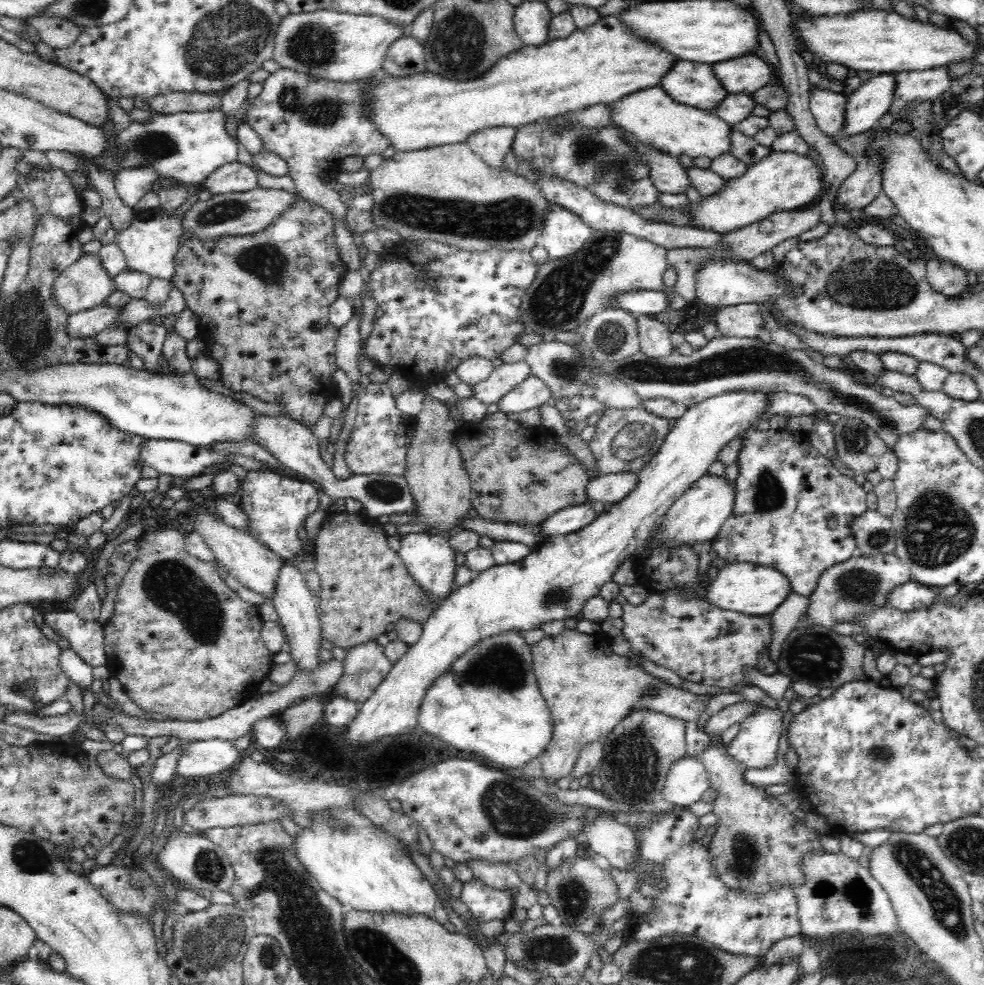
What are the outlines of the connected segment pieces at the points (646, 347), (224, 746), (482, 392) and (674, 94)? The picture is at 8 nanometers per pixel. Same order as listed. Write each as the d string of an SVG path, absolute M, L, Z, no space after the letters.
M640 315L637 321L641 351L644 355L659 359L670 356L676 350L672 347L670 333L664 323L649 315Z
M190 741L181 744L175 772L184 778L207 777L228 769L238 757L242 757L242 754L238 754L232 741Z
M526 361L514 364L502 363L502 365L494 367L490 376L486 378L487 380L470 386L472 395L469 397L480 400L486 406L497 404L502 396L523 382L528 375L530 375L530 369L528 369Z
M674 60L668 72L660 78L662 87L676 103L686 104L701 111L714 109L724 96L726 89L720 85L709 64Z

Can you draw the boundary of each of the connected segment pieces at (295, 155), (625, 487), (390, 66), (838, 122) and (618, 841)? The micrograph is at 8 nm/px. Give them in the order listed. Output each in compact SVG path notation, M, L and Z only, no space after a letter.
M278 69L270 73L269 76L262 81L262 91L252 100L247 100L249 106L245 113L245 124L248 124L256 132L258 139L261 141L262 151L270 154L280 156L283 161L286 161L288 166L287 176L292 178L295 185L295 191L302 198L314 202L325 208L335 219L344 223L344 227L352 233L354 243L360 250L360 257L362 259L362 268L360 269L361 277L363 278L364 289L362 295L362 318L360 323L360 348L356 354L356 365L358 366L367 357L364 352L364 344L371 335L375 319L375 313L379 306L372 293L367 290L370 283L370 270L364 268L363 259L366 257L367 250L365 249L361 232L351 230L346 222L347 208L342 201L340 201L338 188L323 184L322 181L327 180L327 177L332 172L339 170L341 160L348 156L370 156L373 154L381 155L388 147L389 141L377 132L377 128L367 118L365 110L363 109L362 97L360 92L364 88L364 81L357 80L351 83L339 83L332 80L321 79L310 76L308 73L302 74L292 69Z
M625 472L609 475L598 475L589 480L586 490L586 505L601 502L608 506L620 502L636 486L638 475L634 472Z
M405 34L388 46L381 70L396 78L424 72L424 47L414 37Z
M810 89L809 109L819 130L836 138L845 124L846 96L829 89Z
M598 817L584 827L584 832L592 853L604 856L610 868L631 872L640 863L639 840L628 825L610 817Z

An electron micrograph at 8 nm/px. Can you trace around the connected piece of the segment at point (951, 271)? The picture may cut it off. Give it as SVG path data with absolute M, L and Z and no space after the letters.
M928 260L925 266L926 280L930 288L947 297L956 296L966 290L966 271L954 263L944 260Z

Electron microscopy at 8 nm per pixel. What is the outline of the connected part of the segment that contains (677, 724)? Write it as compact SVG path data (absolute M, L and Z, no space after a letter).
M640 709L625 718L602 739L602 758L597 772L602 783L601 794L613 796L629 806L644 807L662 796L670 767L686 756L685 722L664 713Z

